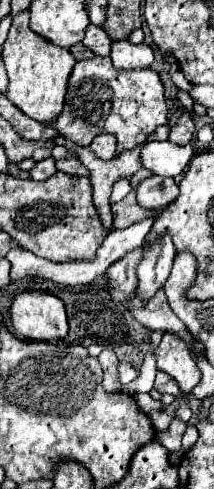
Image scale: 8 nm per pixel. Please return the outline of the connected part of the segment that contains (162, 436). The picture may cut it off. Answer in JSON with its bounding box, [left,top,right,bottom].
[157,418,187,452]

